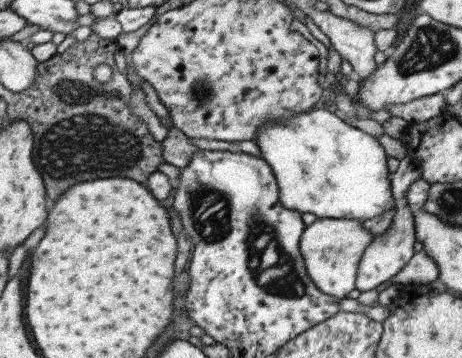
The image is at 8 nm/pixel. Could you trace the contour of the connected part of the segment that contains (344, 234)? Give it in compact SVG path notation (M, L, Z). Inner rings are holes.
M318 217L305 226L299 238L298 248L301 254L305 273L321 293L333 299L346 298L354 290L357 264L365 248L369 247L374 236L362 225L363 220Z

